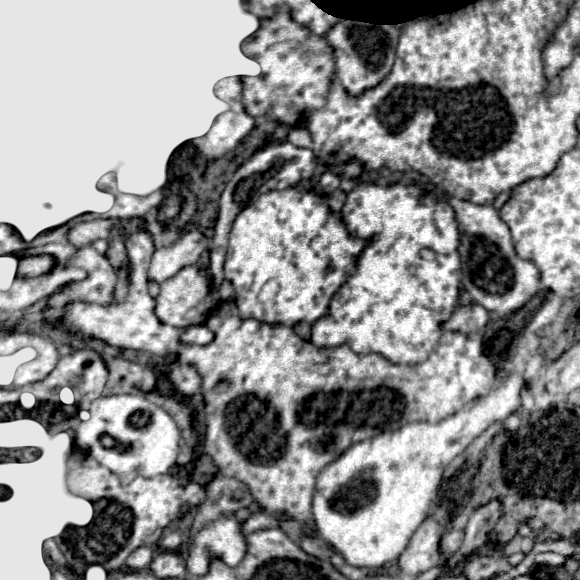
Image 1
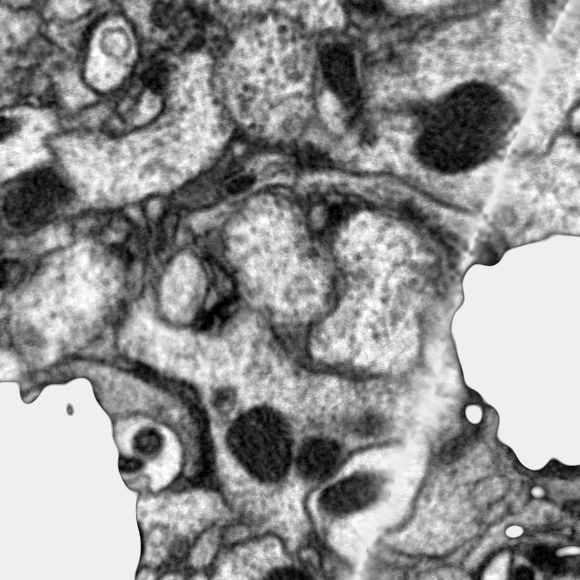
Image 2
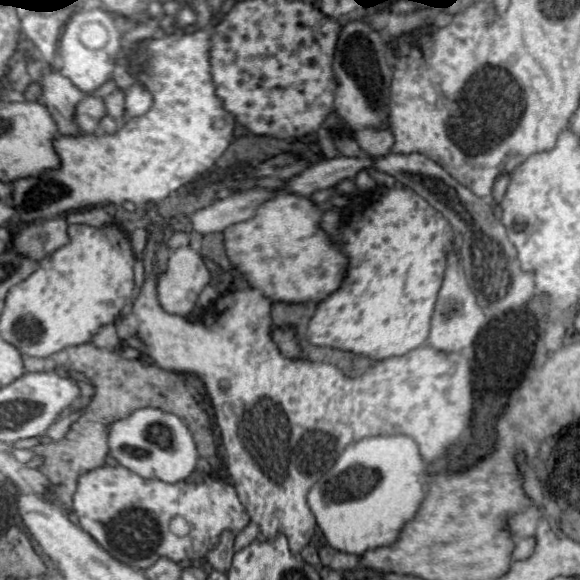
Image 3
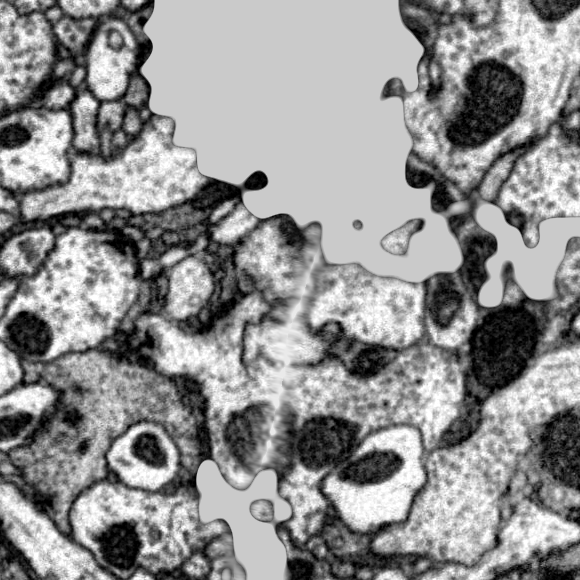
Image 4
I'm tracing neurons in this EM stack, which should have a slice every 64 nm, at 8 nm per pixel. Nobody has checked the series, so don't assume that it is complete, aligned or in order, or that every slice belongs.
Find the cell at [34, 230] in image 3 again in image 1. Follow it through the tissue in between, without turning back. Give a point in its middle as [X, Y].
[83, 234]

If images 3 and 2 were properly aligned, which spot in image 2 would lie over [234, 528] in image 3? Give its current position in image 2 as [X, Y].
[214, 529]

